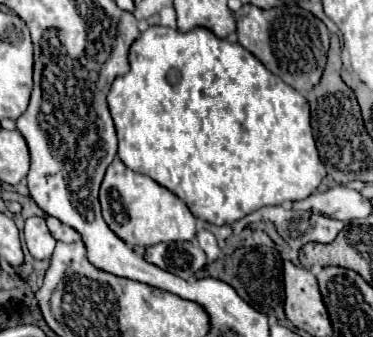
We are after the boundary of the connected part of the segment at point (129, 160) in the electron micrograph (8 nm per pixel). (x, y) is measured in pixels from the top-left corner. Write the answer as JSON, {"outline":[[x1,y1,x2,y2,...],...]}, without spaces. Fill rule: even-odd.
{"outline":[[157,25,157,27,149,27,145,33,141,33,133,41,131,51,129,51,129,63,131,63,131,71,123,77,117,77,107,95,107,104,111,109,111,115,115,121,115,131,119,137,119,159,129,169,151,177,161,187,169,189,173,195,177,195,181,201,185,201,195,217,199,217,207,223,213,223,213,225,229,225,261,207,273,207,273,205,281,205,285,201,293,203,293,201,305,199,307,195,317,191,321,179,325,177,325,167,319,161,315,139,311,133,307,99,299,91,291,89,287,83,283,83,277,75,267,71,263,67,263,63,259,59,255,59,255,55,251,55,239,43,229,43,227,39,219,39,205,27,197,27,187,33,181,33,177,29]]}

